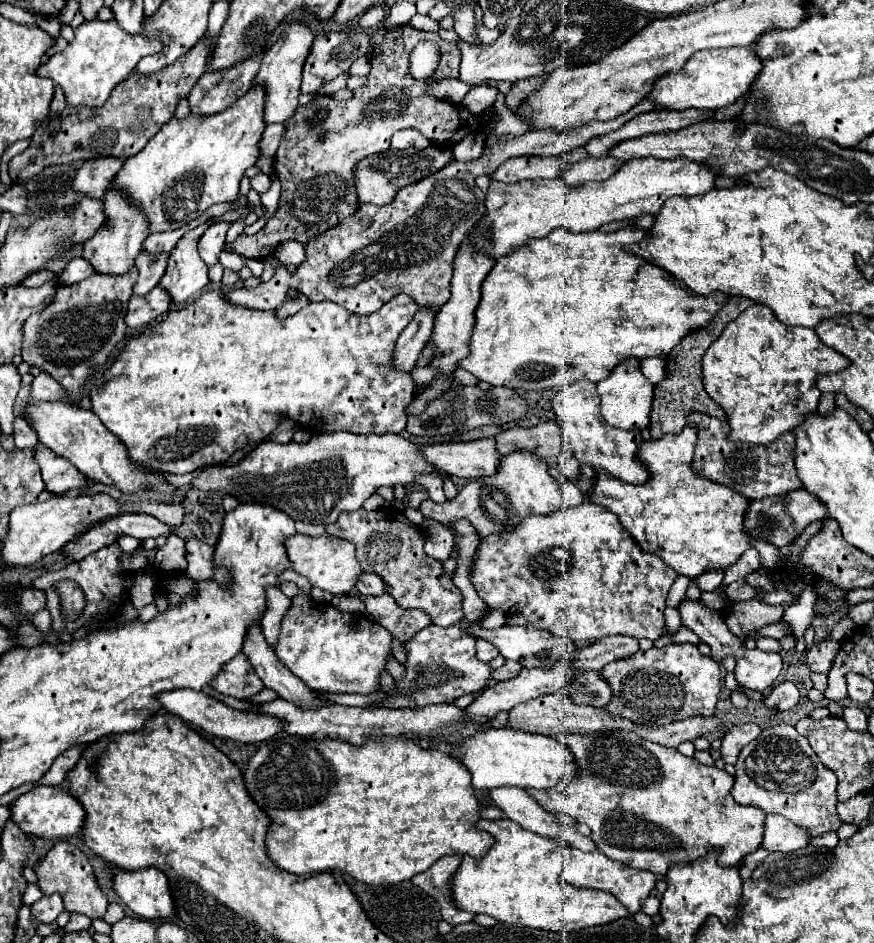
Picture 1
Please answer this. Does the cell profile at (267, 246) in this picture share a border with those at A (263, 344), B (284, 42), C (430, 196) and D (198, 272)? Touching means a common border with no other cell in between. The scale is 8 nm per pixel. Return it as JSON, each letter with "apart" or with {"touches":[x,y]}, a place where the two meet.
{"A":"apart","B":{"touches":[293,115]},"C":{"touches":[332,227]},"D":"apart"}

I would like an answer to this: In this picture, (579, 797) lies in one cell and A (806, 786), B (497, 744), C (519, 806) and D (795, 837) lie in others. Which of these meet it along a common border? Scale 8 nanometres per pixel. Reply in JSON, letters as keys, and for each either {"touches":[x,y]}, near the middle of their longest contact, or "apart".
{"A":{"touches":[741,803]},"B":{"touches":[562,781]},"C":{"touches":[538,803]},"D":{"touches":[763,830]}}

